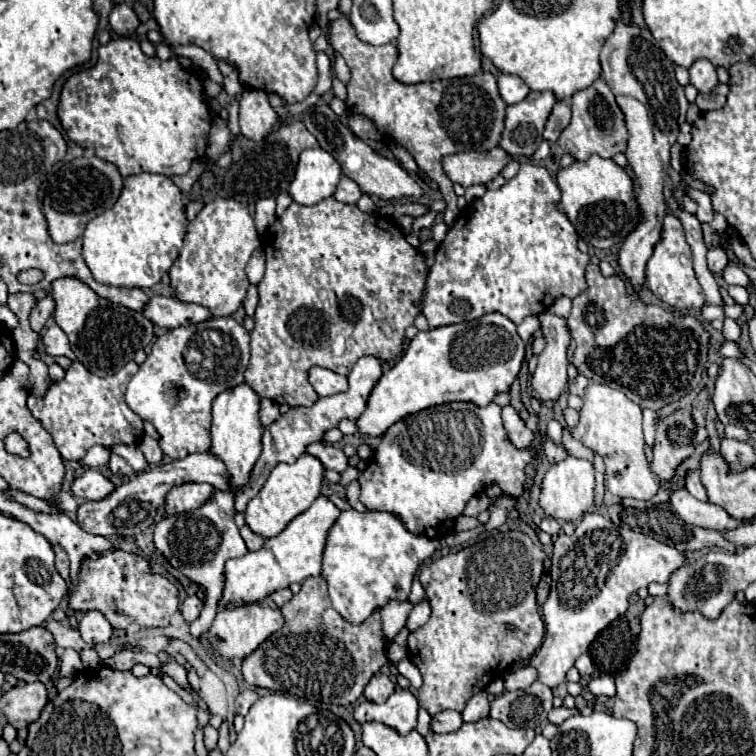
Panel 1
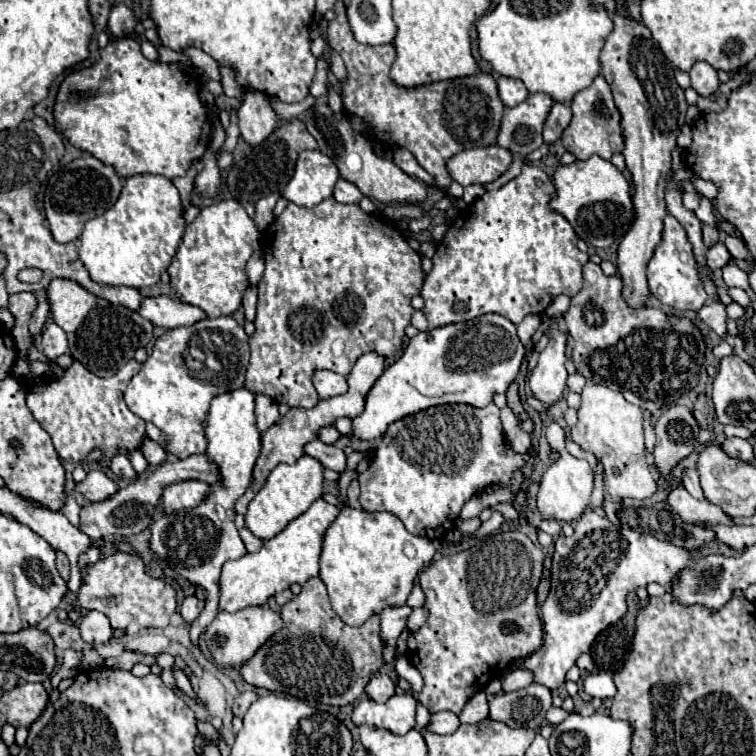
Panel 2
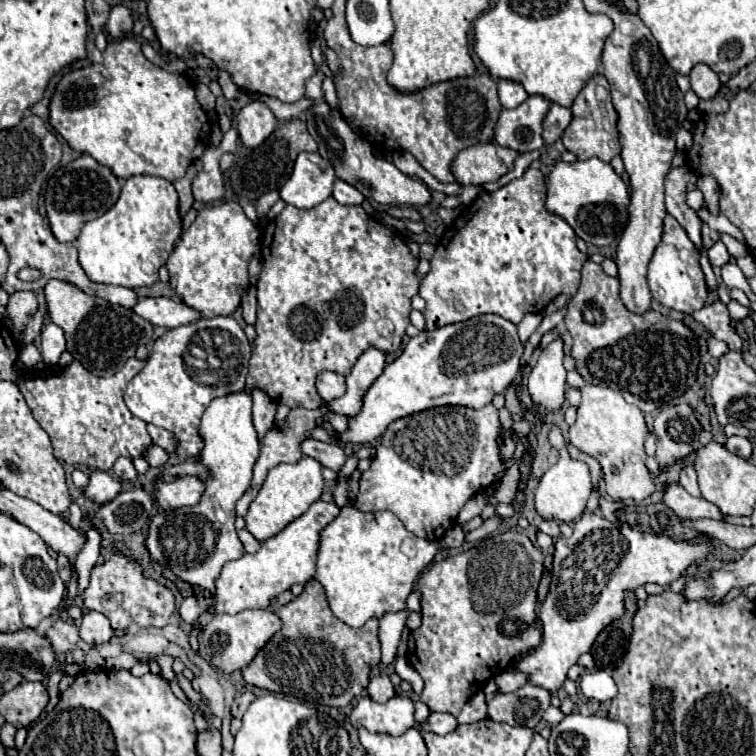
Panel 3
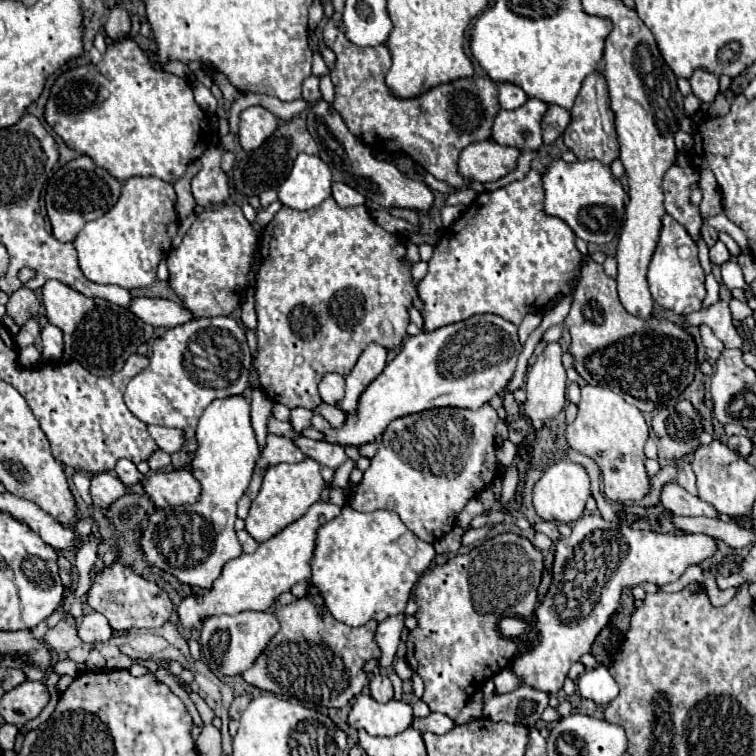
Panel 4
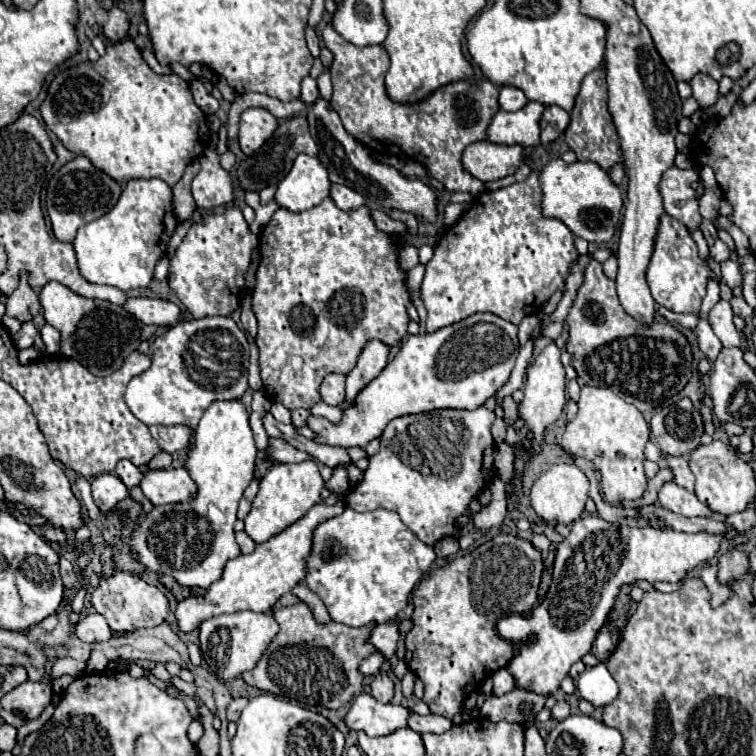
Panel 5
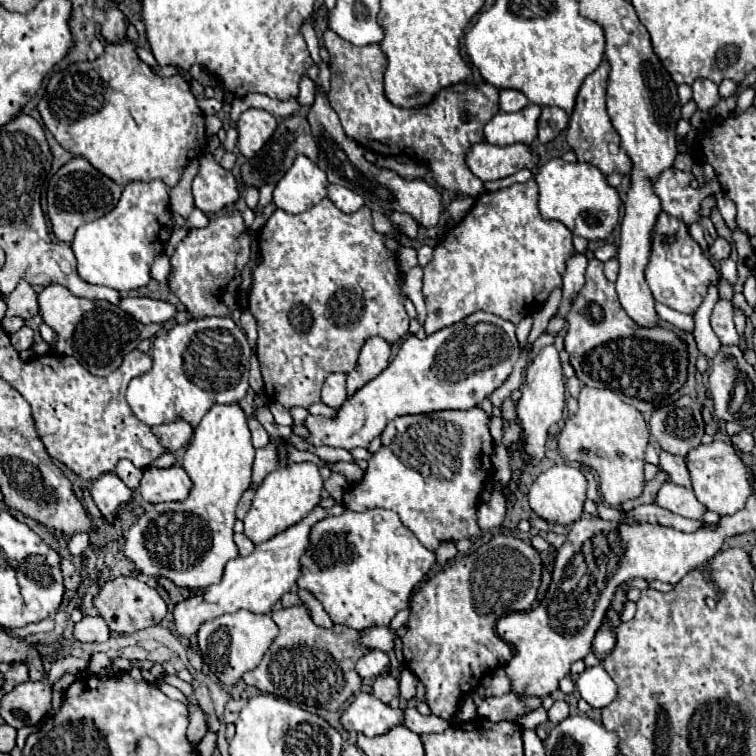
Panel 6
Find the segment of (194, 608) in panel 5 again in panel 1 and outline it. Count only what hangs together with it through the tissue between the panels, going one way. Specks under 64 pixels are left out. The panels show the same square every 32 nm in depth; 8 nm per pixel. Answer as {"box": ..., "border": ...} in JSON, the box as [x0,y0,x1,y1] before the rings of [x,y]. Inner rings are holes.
{"box":[180,494,340,622],"border":[[[320,494],[306,512],[296,516],[278,536],[268,538],[260,550],[228,560],[222,602],[226,606],[260,602],[274,590],[288,588],[292,582],[304,582],[308,576],[320,576],[328,530],[332,528],[338,516],[340,510],[326,496]],[[188,596],[182,606],[180,606],[180,612],[184,616],[186,622],[194,622],[198,616],[200,616],[200,610],[202,610],[204,602],[198,598],[198,596]]]}

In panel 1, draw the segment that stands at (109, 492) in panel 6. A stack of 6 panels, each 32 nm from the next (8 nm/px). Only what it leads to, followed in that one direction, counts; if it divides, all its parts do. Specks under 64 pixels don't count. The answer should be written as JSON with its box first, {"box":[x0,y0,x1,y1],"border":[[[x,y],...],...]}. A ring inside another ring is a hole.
{"box":[70,468,114,500],"border":[[[92,468],[84,470],[84,474],[74,478],[74,482],[70,484],[74,496],[80,496],[84,500],[102,500],[104,496],[108,496],[108,492],[112,492],[112,488],[114,484],[104,474]]]}

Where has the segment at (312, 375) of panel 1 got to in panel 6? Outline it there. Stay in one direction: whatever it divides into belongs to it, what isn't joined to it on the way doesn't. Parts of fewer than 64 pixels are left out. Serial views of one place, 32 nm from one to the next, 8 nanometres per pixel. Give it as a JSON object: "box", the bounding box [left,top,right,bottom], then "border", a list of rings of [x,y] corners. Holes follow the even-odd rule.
{"box":[322,374,346,408],"border":[[[328,374],[322,386],[322,402],[332,408],[340,408],[346,398],[346,374]]]}

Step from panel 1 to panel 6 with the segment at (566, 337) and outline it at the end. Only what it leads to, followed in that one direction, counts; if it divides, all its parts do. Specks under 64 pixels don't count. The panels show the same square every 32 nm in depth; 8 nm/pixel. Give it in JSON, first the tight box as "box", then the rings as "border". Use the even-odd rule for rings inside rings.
{"box":[516,346,564,464],"border":[[[546,346],[538,352],[538,356],[526,368],[526,380],[522,384],[522,398],[516,404],[518,418],[516,422],[522,426],[522,440],[524,452],[536,464],[544,458],[544,444],[548,438],[548,428],[562,418],[564,410],[564,372],[558,358],[558,350],[554,346]]]}

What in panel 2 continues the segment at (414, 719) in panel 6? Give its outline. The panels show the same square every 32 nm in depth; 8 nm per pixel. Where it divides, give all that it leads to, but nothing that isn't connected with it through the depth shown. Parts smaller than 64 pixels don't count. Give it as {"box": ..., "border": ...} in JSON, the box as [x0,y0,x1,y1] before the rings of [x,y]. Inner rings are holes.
{"box":[428,712,460,734],"border":[[[436,712],[430,718],[428,730],[436,732],[436,734],[452,734],[452,732],[458,730],[458,726],[460,726],[458,714],[454,714],[454,712]]]}

